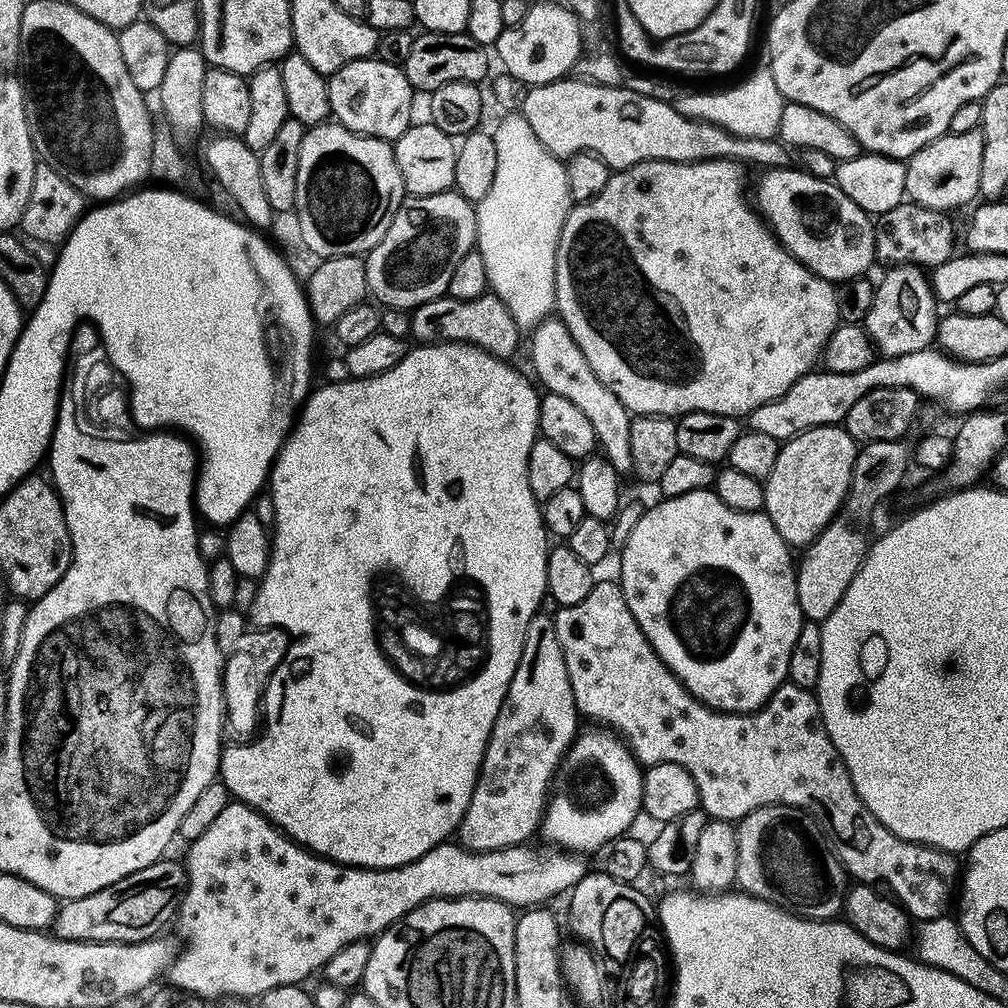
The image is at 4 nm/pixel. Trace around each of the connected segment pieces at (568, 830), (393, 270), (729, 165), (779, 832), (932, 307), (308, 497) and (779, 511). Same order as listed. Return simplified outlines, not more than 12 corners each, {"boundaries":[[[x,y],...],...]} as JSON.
{"boundaries":[[[603,726],[572,741],[539,835],[595,854],[642,812],[642,765]],[[408,196],[367,253],[392,310],[447,293],[476,248],[473,201]],[[729,159],[568,210],[555,311],[641,416],[747,417],[837,285]],[[803,808],[735,825],[739,891],[806,920],[841,915],[850,877]],[[898,264],[863,320],[891,358],[933,347],[938,299],[925,269]],[[473,344],[312,390],[219,779],[400,868],[457,831],[550,533]],[[842,426],[780,445],[764,512],[807,546],[848,495],[857,441]]]}

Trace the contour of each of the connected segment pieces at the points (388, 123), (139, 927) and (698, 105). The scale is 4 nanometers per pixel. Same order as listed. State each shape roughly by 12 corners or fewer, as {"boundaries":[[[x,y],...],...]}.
{"boundaries":[[[355,60],[328,76],[335,123],[394,142],[414,123],[401,65]],[[158,859],[94,894],[63,901],[60,940],[137,944],[159,937],[188,886]],[[771,71],[675,99],[690,119],[774,138],[786,101]]]}

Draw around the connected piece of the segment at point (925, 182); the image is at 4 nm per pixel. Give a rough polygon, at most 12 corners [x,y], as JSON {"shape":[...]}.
{"shape":[[984,134],[939,136],[906,161],[911,203],[980,196]]}

